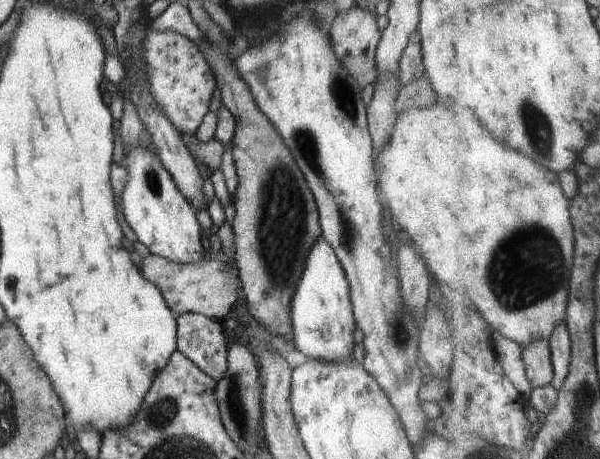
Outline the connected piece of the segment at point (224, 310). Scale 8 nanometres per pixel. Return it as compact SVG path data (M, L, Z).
M150 255L144 257L142 263L136 267L140 269L144 277L148 278L148 281L160 289L166 305L176 315L196 313L221 321L230 316L232 307L243 298L236 269L235 267L230 268L226 261L212 261L206 256L202 261L180 265L180 263L172 263L163 257Z

